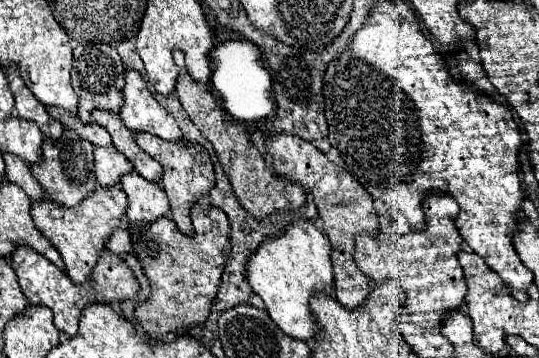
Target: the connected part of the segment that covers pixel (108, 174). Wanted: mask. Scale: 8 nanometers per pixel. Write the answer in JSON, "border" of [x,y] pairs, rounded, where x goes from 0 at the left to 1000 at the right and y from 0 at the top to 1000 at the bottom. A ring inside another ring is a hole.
{"border":[[[176,416],[176,489],[187,522],[213,522],[224,494],[247,478],[247,461],[213,416]]]}

